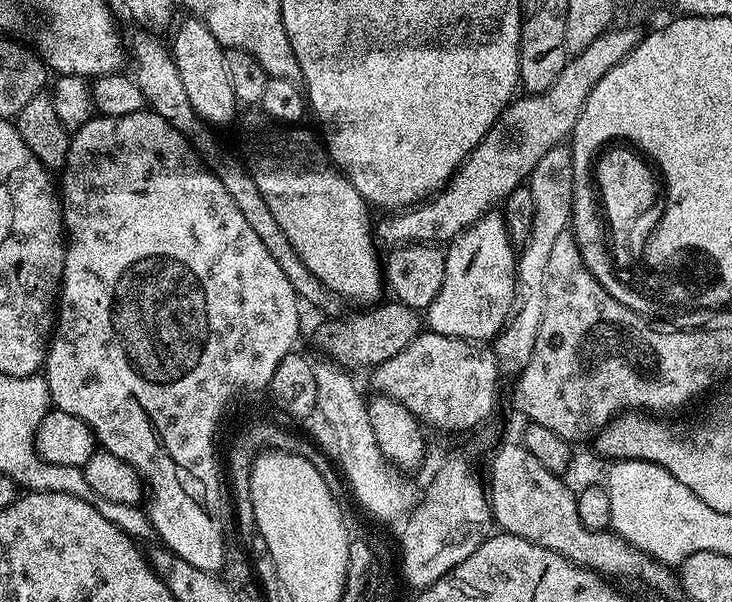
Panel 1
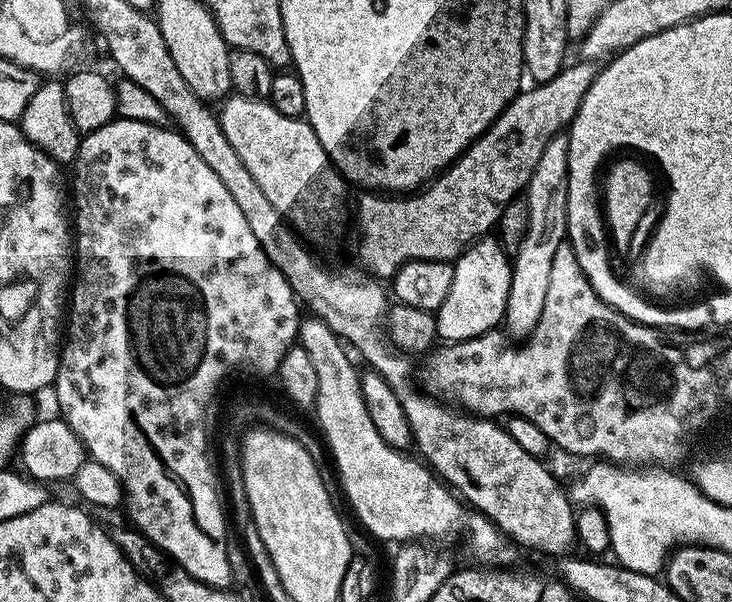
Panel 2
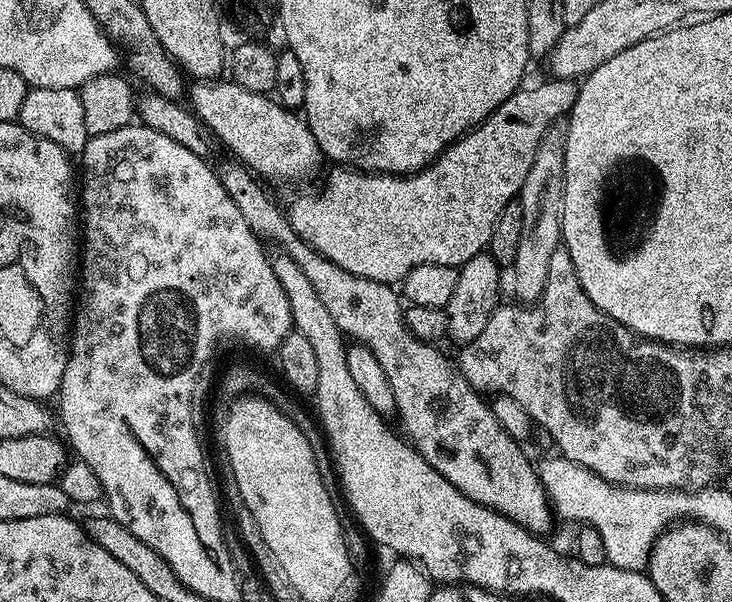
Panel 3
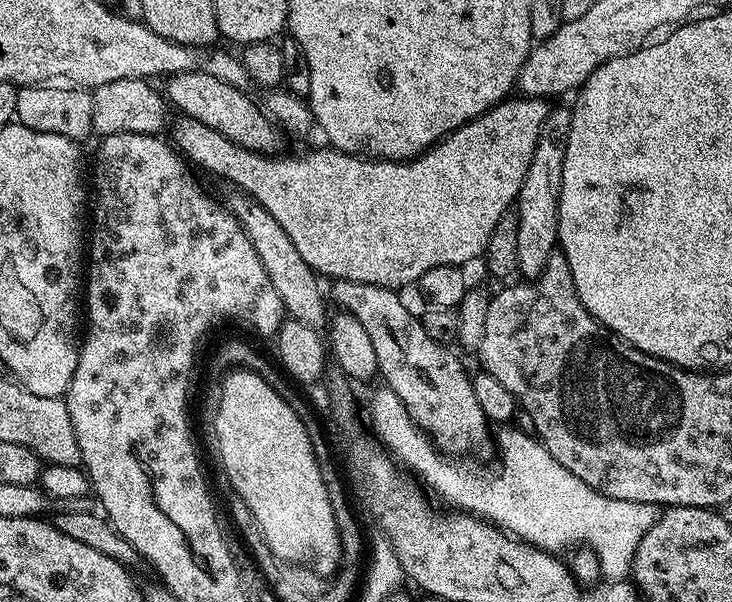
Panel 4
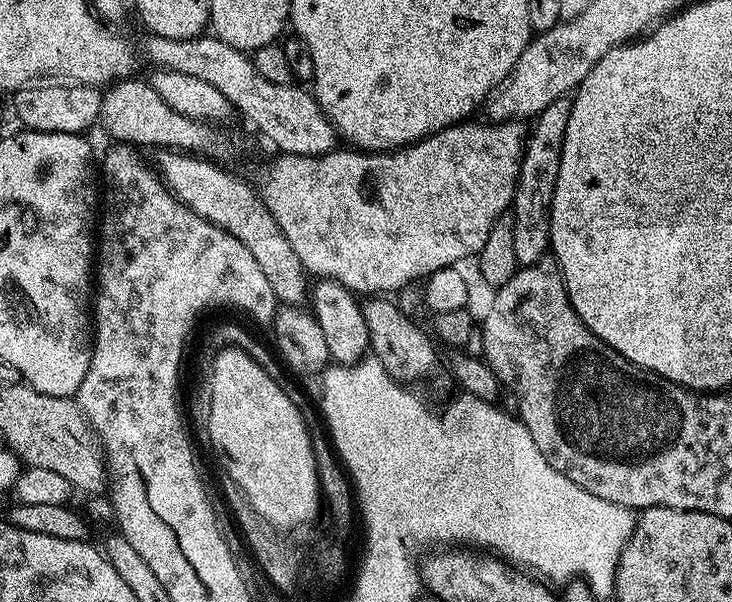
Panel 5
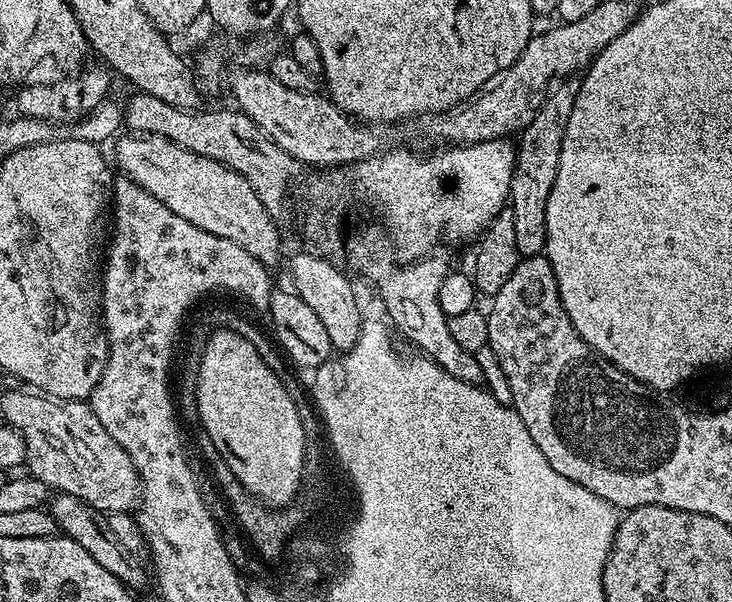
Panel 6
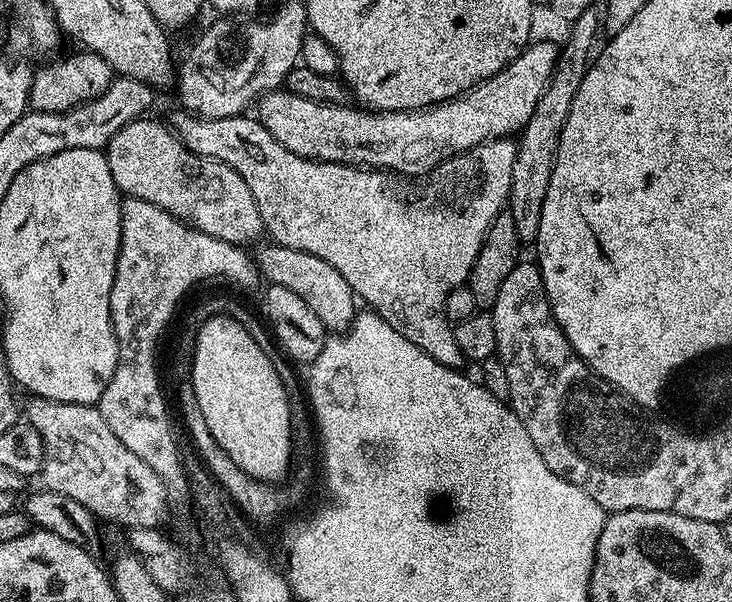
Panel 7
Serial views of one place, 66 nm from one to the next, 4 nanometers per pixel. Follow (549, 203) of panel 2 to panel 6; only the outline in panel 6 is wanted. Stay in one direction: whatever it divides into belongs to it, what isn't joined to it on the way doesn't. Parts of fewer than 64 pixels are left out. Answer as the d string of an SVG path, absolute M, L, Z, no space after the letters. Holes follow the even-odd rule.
M561 79L544 97L542 106L530 121L530 126L526 126L523 132L519 133L518 143L515 145L516 165L510 178L508 195L510 206L514 210L514 231L521 257L539 256L544 252L546 202L550 198L550 190L558 174L562 138L566 134L566 122L570 122L570 110L574 110L574 98L579 89L579 79Z

